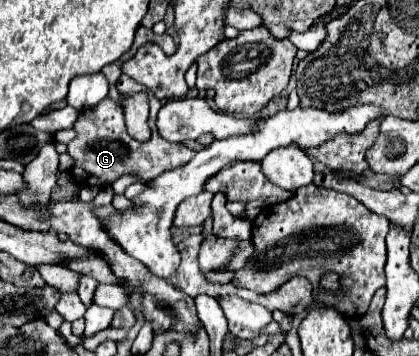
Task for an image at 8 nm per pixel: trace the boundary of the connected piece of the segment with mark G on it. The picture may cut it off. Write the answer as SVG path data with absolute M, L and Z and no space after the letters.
M149 92L149 104L151 104L151 112L149 112L151 138L147 142L137 142L135 138L131 138L127 134L125 124L123 124L123 110L117 102L113 102L109 98L101 100L93 108L79 112L79 118L73 124L77 138L67 146L67 154L75 160L71 174L73 174L77 184L109 186L117 178L121 178L123 174L133 174L143 184L147 184L147 182L155 180L155 176L159 176L167 170L185 166L195 156L195 150L187 148L185 144L167 144L167 140L163 140L155 132L155 116L161 108L161 102L155 100L155 96L151 96L151 92Z

